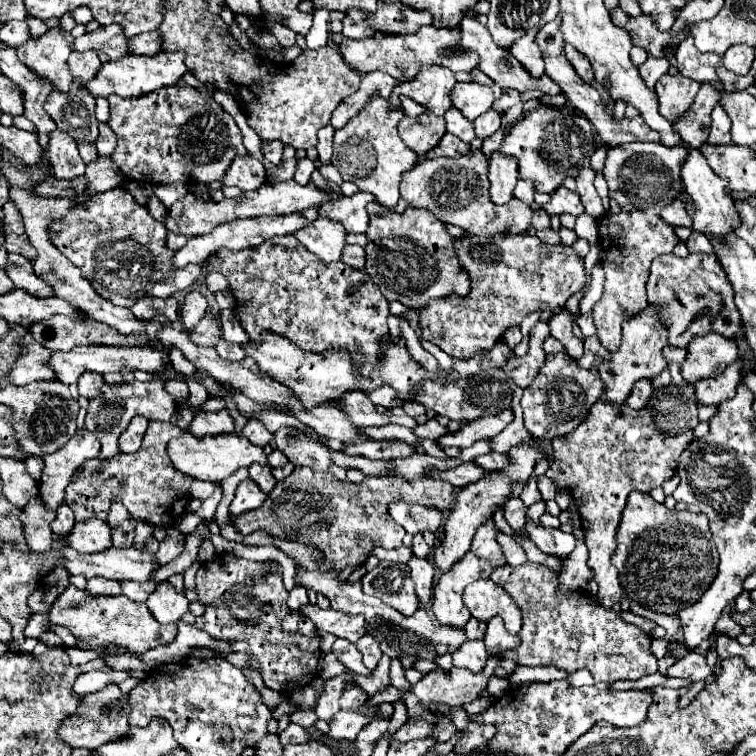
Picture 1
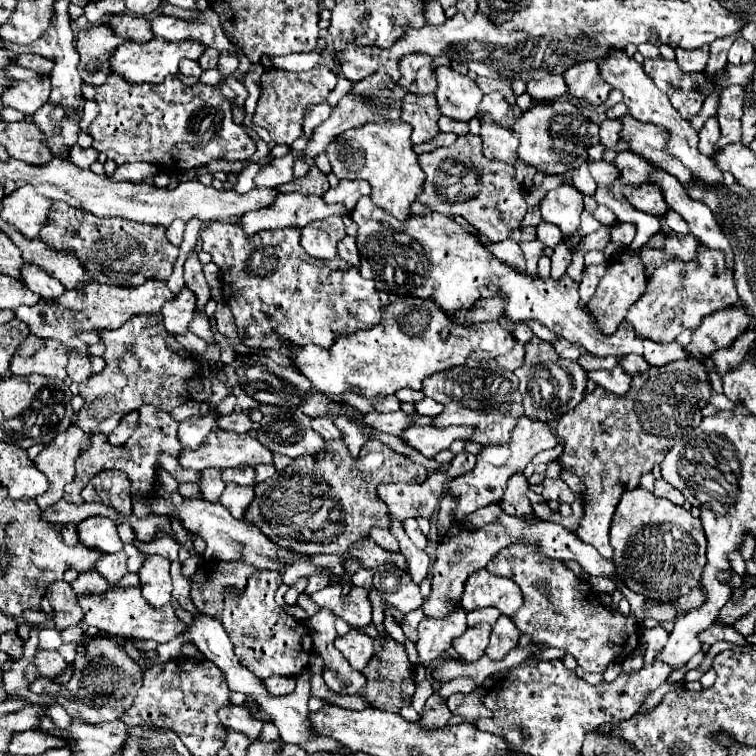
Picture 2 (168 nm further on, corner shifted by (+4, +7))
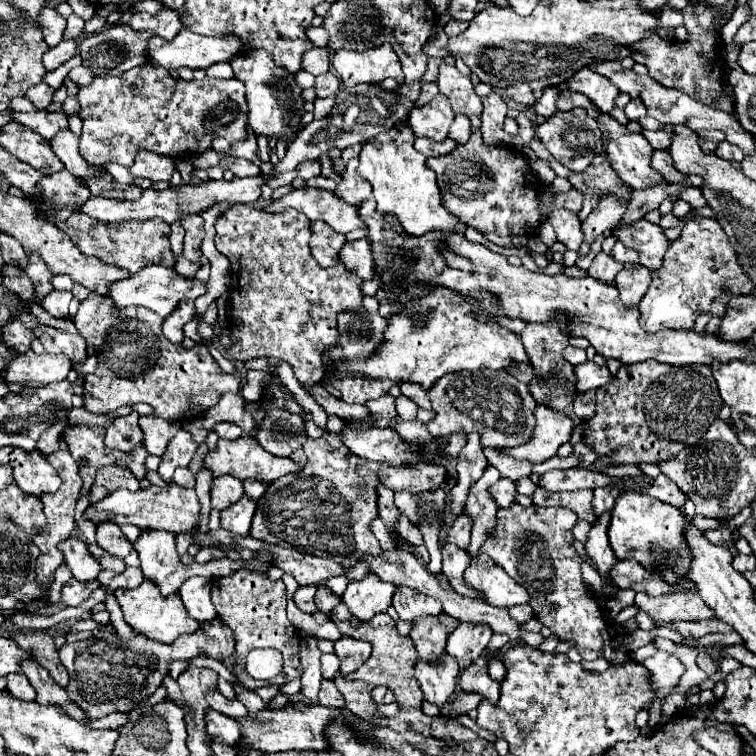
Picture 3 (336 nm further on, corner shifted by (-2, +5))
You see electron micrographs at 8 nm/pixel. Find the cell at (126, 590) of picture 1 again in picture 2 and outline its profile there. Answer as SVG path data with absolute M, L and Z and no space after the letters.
M120 551L120 553L114 553L114 555L104 555L102 561L96 563L96 571L108 579L110 585L118 585L120 579L128 573L128 567L126 567L126 553Z

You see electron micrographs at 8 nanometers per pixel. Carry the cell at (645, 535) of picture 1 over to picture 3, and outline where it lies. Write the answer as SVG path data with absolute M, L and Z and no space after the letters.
M626 489L616 499L616 505L610 511L608 523L608 541L614 555L622 559L638 561L646 571L664 577L668 583L684 579L690 569L692 555L684 539L684 525L688 517L668 503L654 499L652 495Z

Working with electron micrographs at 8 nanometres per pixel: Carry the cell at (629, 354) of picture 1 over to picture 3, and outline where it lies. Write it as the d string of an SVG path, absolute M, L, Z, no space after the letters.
M696 215L686 221L682 235L666 249L662 267L652 271L652 283L638 305L640 325L646 331L692 329L700 313L710 311L714 317L722 317L730 297L752 291L754 281L742 271L738 253L728 243L722 225L716 219Z

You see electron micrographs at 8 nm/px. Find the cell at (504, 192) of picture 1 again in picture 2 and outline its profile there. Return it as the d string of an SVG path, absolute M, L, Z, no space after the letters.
M488 115L480 117L480 123L482 123L480 137L482 137L484 157L494 161L504 161L506 165L514 165L518 139L508 129L496 125Z

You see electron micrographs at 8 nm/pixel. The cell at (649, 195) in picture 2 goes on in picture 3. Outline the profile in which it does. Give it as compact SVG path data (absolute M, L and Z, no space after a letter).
M606 197L598 203L596 209L592 209L592 213L588 215L588 219L582 223L582 245L578 249L578 257L584 257L590 253L590 243L592 239L596 239L598 235L602 235L604 231L610 231L624 215L628 201L618 201L614 197Z

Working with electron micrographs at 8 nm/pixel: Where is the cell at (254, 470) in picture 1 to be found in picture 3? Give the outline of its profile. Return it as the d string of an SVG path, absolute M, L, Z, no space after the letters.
M222 475L216 477L212 481L212 489L210 489L210 501L212 501L212 509L226 509L230 507L230 503L238 501L244 495L242 489L242 481L230 477L230 475Z

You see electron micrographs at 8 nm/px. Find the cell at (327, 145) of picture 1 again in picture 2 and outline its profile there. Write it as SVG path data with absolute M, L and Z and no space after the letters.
M328 103L310 107L308 113L306 113L306 117L304 117L304 135L306 135L306 137L312 137L316 125L322 125L322 123L328 119L330 111L332 111L332 109L328 107Z

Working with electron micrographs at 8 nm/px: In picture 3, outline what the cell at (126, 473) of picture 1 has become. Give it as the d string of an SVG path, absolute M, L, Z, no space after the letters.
M74 423L74 425L66 425L64 433L62 433L62 439L66 441L68 445L68 451L70 455L74 457L74 461L78 463L78 471L80 471L80 477L84 481L84 487L82 487L82 493L80 495L86 495L94 483L94 475L100 467L104 465L120 465L120 467L128 467L136 479L144 479L144 473L146 473L146 467L144 467L144 459L148 457L148 451L144 449L144 445L140 445L136 451L130 451L130 453L122 453L122 451L114 451L110 447L104 445L104 427L98 427L98 425L86 425L86 423Z

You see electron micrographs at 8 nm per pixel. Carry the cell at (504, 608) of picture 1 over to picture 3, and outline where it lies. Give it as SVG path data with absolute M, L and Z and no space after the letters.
M478 551L478 559L470 561L470 567L464 575L466 583L482 591L486 603L496 607L512 607L528 603L528 591L518 585L502 567L498 567L484 551Z

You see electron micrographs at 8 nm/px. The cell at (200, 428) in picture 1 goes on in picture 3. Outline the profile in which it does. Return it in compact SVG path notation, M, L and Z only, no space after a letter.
M180 429L176 433L174 439L170 439L164 455L162 455L162 461L160 461L160 467L158 467L158 475L166 481L166 483L172 483L172 475L174 475L174 469L176 467L188 467L188 463L192 461L192 455L196 453L198 445L192 441L192 435L184 429Z

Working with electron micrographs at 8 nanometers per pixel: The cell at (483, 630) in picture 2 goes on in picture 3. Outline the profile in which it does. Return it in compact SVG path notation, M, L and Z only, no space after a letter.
M460 623L450 635L448 635L448 645L446 651L462 661L476 661L480 657L480 653L486 649L488 641L492 637L492 629L490 625L484 623Z

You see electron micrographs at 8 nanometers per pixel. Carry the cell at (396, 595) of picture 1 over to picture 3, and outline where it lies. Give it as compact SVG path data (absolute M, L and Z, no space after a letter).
M398 587L398 593L392 599L392 607L398 611L402 621L414 621L416 617L442 613L442 603L438 603L434 597L422 595L410 587Z

